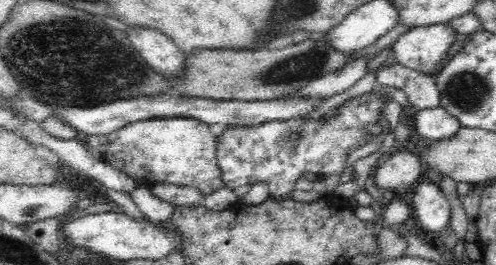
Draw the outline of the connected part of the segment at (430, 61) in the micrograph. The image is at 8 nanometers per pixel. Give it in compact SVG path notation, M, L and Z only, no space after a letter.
M447 23L409 28L390 44L388 51L407 69L433 73L458 36Z

